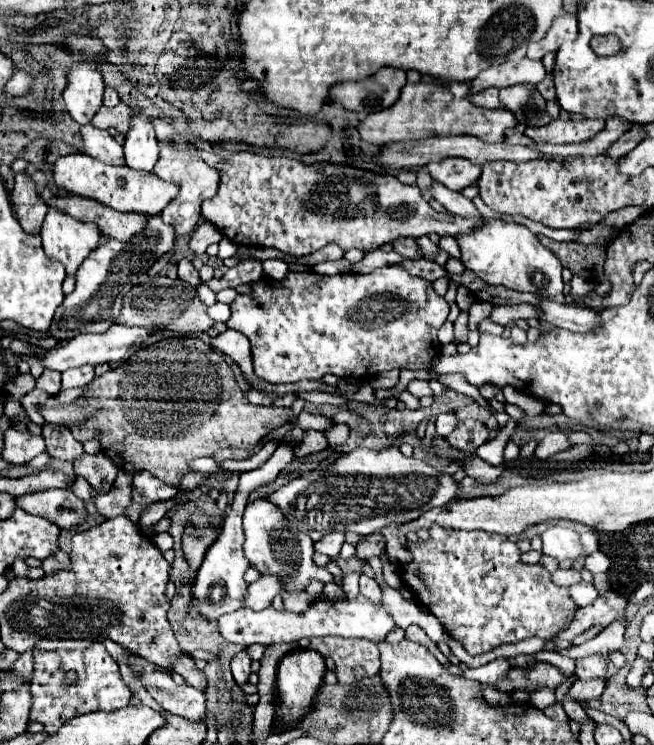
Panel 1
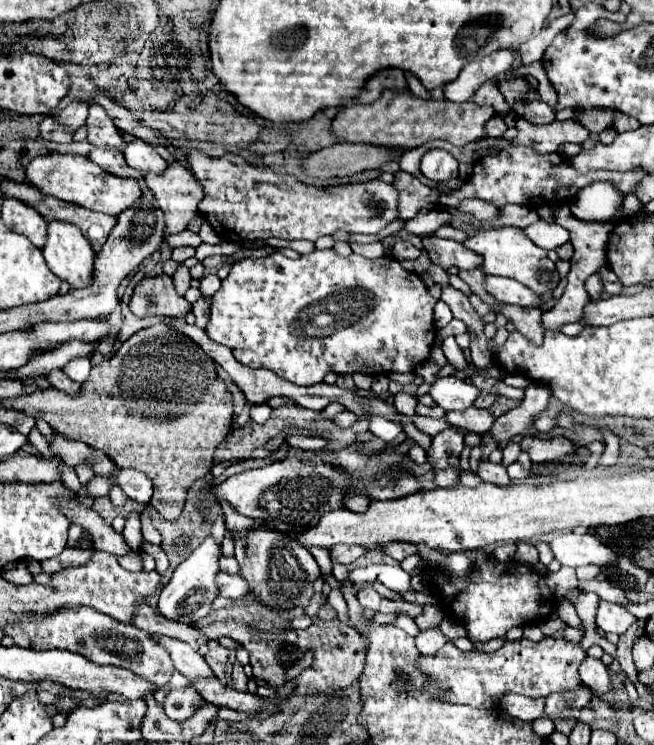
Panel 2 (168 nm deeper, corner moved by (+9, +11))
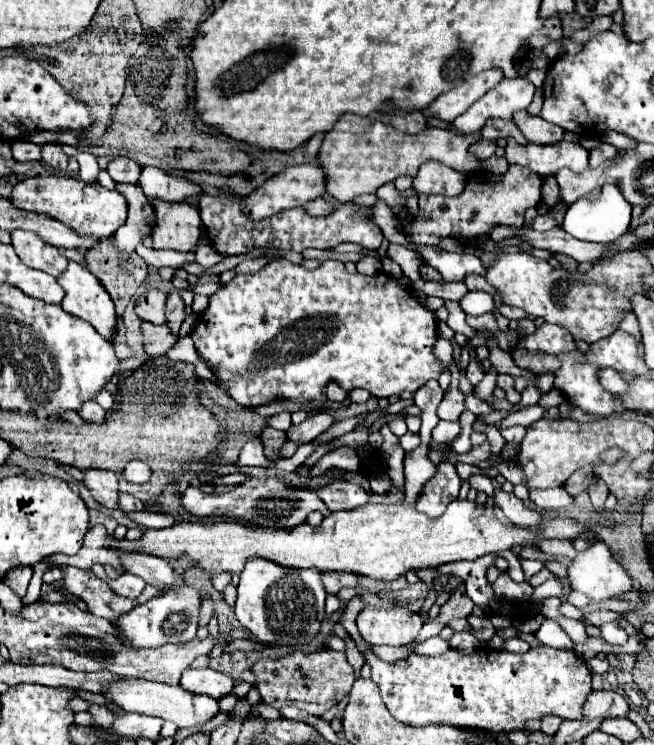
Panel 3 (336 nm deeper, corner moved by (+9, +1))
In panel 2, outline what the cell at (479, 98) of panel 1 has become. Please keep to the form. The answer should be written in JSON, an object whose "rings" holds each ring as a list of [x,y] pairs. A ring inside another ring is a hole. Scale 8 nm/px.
{"rings":[[[494,80],[484,82],[484,84],[476,90],[476,94],[472,96],[472,102],[480,104],[480,106],[490,104],[490,106],[494,106],[496,114],[500,114],[500,116],[504,116],[506,112],[510,112],[510,106],[506,104],[506,100],[504,100],[504,96],[500,94],[500,90],[496,88]]]}

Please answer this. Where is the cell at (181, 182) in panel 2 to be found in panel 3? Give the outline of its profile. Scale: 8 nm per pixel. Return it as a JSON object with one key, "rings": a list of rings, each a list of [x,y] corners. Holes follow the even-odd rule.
{"rings":[[[152,200],[156,224],[152,232],[154,248],[192,252],[200,240],[200,214],[190,204]]]}

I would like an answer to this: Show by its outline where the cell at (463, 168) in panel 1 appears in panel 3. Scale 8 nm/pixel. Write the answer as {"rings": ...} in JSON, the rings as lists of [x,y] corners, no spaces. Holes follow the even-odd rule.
{"rings":[[[440,162],[422,164],[414,178],[414,190],[418,194],[458,196],[464,190],[464,184],[466,184],[464,174],[458,174],[448,166],[440,166]]]}

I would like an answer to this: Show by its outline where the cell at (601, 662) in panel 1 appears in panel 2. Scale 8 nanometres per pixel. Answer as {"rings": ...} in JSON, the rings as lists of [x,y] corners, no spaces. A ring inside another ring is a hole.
{"rings":[[[586,656],[578,670],[580,670],[582,682],[586,686],[590,686],[596,694],[610,692],[610,676],[608,676],[608,668],[602,664],[602,660]]]}

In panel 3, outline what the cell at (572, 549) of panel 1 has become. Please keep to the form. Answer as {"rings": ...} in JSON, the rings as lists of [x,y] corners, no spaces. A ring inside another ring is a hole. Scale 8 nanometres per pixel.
{"rings":[[[594,542],[568,564],[568,580],[572,590],[586,594],[592,602],[626,596],[634,590],[628,572],[614,562],[604,542]]]}

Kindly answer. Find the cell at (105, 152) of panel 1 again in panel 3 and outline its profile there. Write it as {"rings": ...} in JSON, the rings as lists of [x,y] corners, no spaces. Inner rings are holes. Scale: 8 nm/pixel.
{"rings":[[[118,184],[118,192],[126,196],[130,202],[130,212],[126,224],[122,224],[116,234],[114,242],[118,242],[122,250],[122,258],[128,258],[134,254],[134,248],[142,242],[144,236],[148,236],[154,228],[154,214],[152,208],[150,212],[146,210],[150,206],[150,200],[144,196],[140,186],[130,186],[130,184]]]}

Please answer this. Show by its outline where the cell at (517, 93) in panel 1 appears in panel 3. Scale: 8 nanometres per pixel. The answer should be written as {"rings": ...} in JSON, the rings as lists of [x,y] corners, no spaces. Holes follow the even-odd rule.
{"rings":[[[526,110],[514,114],[514,122],[520,126],[526,140],[532,142],[532,144],[538,144],[538,146],[556,144],[564,138],[562,128],[558,128],[550,122],[544,122],[540,116],[530,116]]]}

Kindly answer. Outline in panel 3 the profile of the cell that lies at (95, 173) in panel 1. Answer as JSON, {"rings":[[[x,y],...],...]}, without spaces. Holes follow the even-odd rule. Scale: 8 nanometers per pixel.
{"rings":[[[36,176],[22,180],[14,186],[10,202],[20,210],[30,210],[60,220],[80,236],[94,236],[98,240],[112,236],[114,230],[126,222],[128,212],[126,198],[120,192],[106,190],[100,184],[86,184],[82,180],[66,176]]]}

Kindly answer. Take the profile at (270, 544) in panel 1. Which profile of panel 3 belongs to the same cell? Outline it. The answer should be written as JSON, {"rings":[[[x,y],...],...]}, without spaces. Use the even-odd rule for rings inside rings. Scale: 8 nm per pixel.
{"rings":[[[262,558],[246,562],[240,574],[236,618],[260,644],[300,648],[308,644],[322,626],[326,592],[316,570],[286,570]]]}

